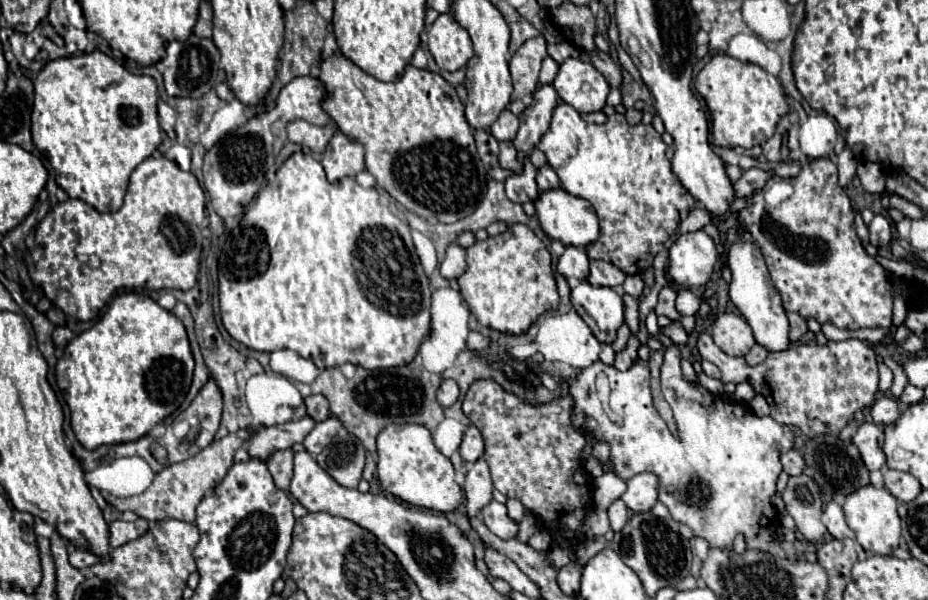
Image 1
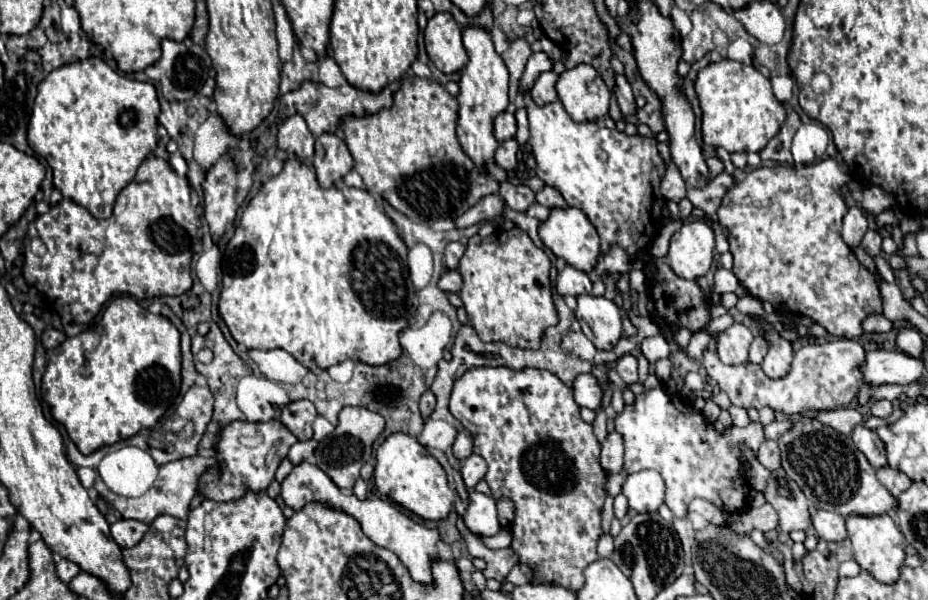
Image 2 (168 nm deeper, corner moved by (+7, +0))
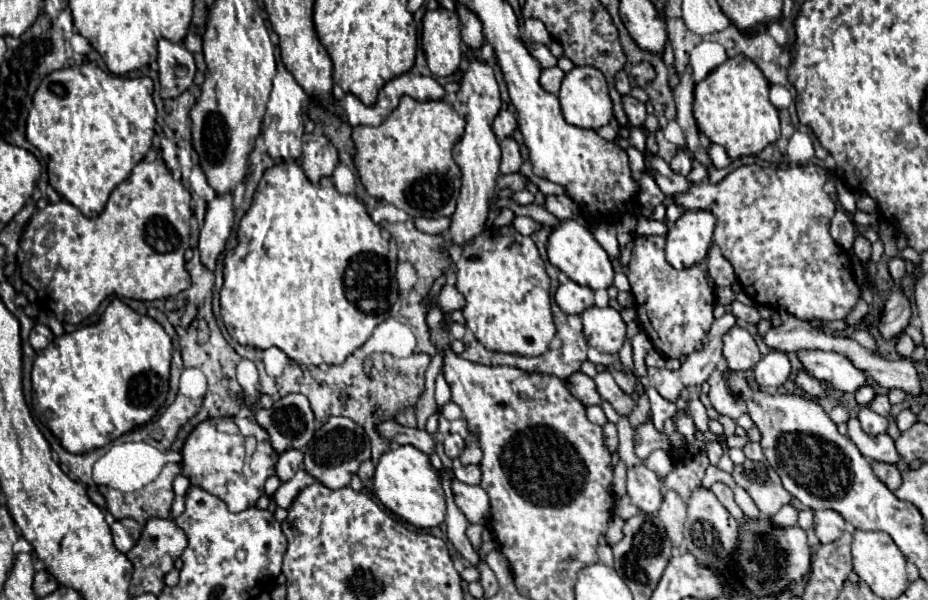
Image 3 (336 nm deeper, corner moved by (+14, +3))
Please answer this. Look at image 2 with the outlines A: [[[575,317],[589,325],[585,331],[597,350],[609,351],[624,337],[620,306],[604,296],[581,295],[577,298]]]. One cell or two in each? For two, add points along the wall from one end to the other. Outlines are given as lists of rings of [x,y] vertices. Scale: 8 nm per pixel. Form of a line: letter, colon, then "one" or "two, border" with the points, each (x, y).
A: one

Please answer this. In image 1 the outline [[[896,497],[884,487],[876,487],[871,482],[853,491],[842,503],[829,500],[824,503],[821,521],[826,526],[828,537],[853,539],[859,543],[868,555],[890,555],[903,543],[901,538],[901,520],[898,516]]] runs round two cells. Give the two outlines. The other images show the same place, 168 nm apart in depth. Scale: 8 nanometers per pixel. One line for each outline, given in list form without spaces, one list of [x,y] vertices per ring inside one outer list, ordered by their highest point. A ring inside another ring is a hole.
[[[871,482],[843,499],[841,506],[846,523],[855,533],[855,542],[859,543],[868,555],[890,555],[894,549],[902,545],[898,504],[896,497],[888,489],[876,487]]]
[[[834,500],[826,501],[821,521],[826,526],[828,537],[855,540],[855,533],[846,523],[841,503]]]

